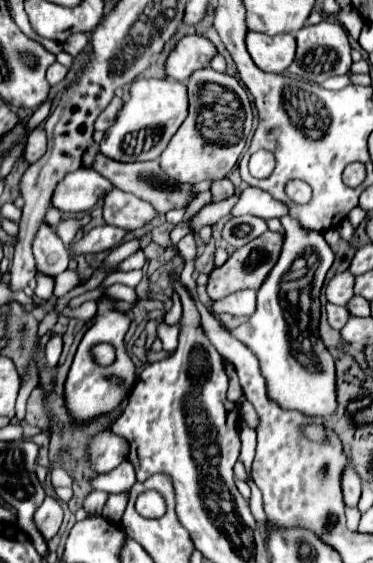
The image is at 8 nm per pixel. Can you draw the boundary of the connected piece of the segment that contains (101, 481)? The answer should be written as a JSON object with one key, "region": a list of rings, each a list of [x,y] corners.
{"region":[[[122,461],[114,471],[104,475],[94,475],[90,479],[92,489],[100,489],[106,493],[122,493],[136,483],[136,473],[130,461]]]}

